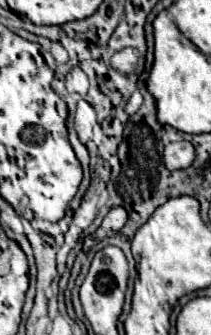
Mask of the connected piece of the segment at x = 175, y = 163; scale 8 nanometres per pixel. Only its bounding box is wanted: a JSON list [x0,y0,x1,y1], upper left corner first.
[164,141,194,171]

